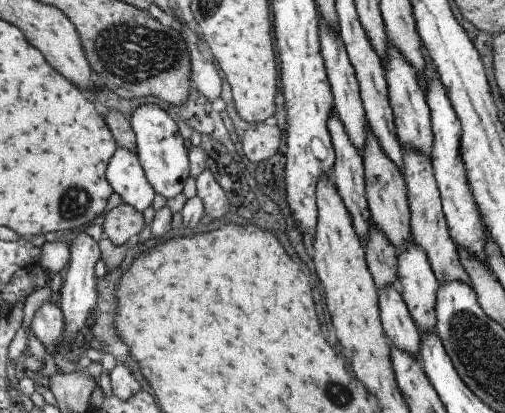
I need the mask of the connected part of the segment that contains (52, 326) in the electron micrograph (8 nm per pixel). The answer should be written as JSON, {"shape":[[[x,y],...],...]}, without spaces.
{"shape":[[[49,301],[44,302],[36,313],[33,313],[29,327],[48,354],[57,352],[57,344],[65,328],[63,315],[58,305],[50,305]]]}

